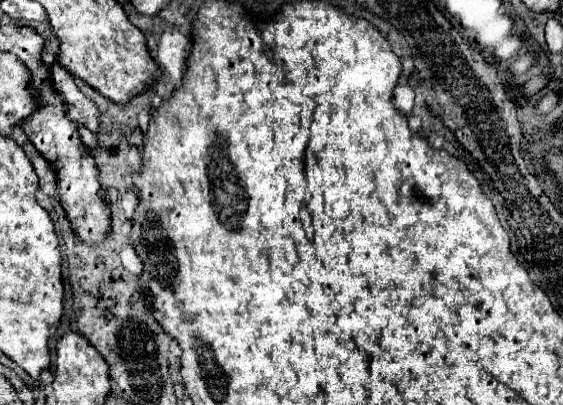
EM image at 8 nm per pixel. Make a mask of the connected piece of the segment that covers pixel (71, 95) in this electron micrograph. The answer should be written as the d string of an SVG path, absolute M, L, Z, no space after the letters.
M54 65L54 67L50 67L50 73L52 73L54 89L64 99L64 109L68 111L66 115L72 117L72 121L86 125L92 133L98 133L100 127L98 127L96 103L80 93L80 89L74 83L74 77L70 77L70 71L66 67Z

